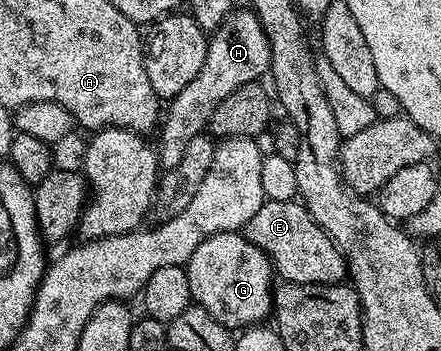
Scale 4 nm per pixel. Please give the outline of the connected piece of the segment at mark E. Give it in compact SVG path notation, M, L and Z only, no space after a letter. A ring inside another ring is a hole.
M265 200L242 230L250 243L254 243L272 262L275 276L281 282L339 285L346 277L346 262L330 235L310 215L299 200Z

